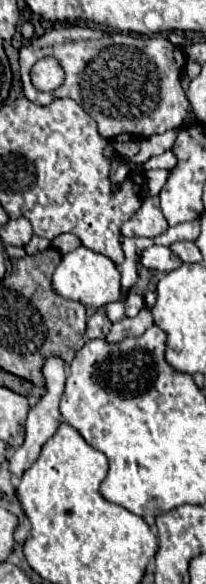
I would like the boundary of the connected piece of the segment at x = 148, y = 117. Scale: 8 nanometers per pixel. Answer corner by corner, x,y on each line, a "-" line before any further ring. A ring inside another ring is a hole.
81,26
61,28
35,38
29,46
23,46
19,62
27,100
47,106
57,98
73,98
97,122
99,134
107,142
121,134
129,134
137,140
163,134
165,130
181,126
189,110
189,100
179,80
185,56
163,36
141,38
121,32
97,32
-
73,32
81,32
77,40
73,38
-
43,58
55,58
65,72
65,80
57,90
41,92
31,84
31,68

